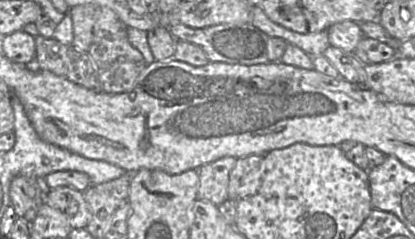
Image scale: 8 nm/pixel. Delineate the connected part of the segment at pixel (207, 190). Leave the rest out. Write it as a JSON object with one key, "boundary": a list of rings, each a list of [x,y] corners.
{"boundary":[[[226,156],[201,166],[197,198],[217,206],[228,199],[229,175],[236,162],[235,157]]]}

